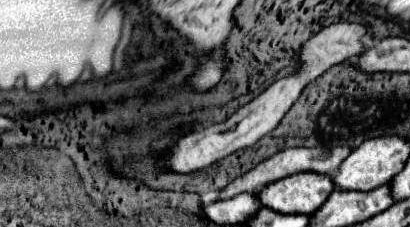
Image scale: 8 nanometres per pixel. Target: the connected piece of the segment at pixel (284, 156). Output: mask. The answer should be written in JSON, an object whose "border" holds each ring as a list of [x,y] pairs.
{"border":[[[290,147],[290,149],[284,149],[280,153],[276,153],[274,157],[262,161],[260,165],[256,165],[252,171],[248,171],[246,175],[234,179],[232,183],[228,183],[222,191],[220,191],[220,199],[230,199],[230,197],[236,197],[240,193],[260,193],[266,185],[282,179],[282,177],[288,177],[288,175],[294,175],[294,173],[304,173],[304,171],[314,171],[314,173],[336,173],[336,169],[340,167],[340,163],[344,161],[344,157],[348,157],[352,149],[350,147],[334,147],[332,149],[332,157],[322,161],[320,159],[320,153],[322,149],[320,147]]]}

